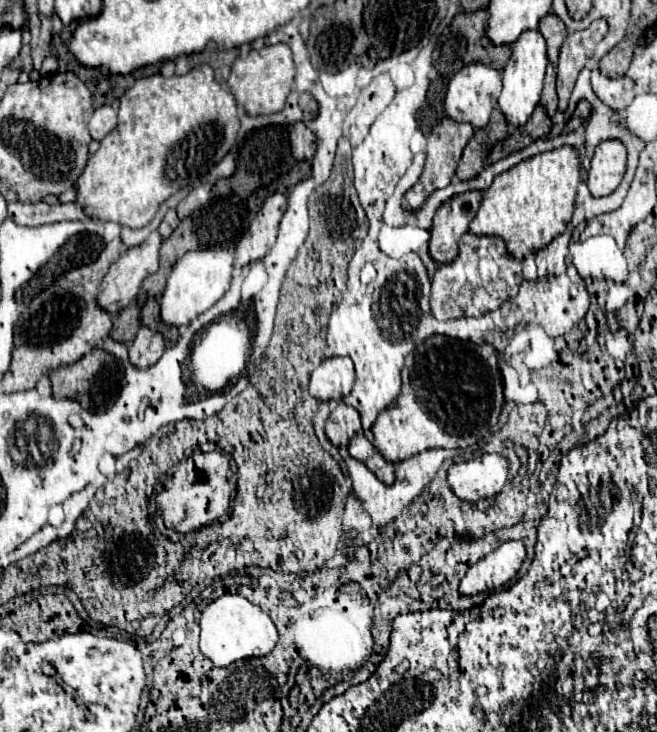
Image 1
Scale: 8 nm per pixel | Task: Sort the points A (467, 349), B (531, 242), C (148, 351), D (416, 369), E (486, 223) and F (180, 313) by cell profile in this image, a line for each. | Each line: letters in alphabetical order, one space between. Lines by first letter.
A D
B E
C
F

